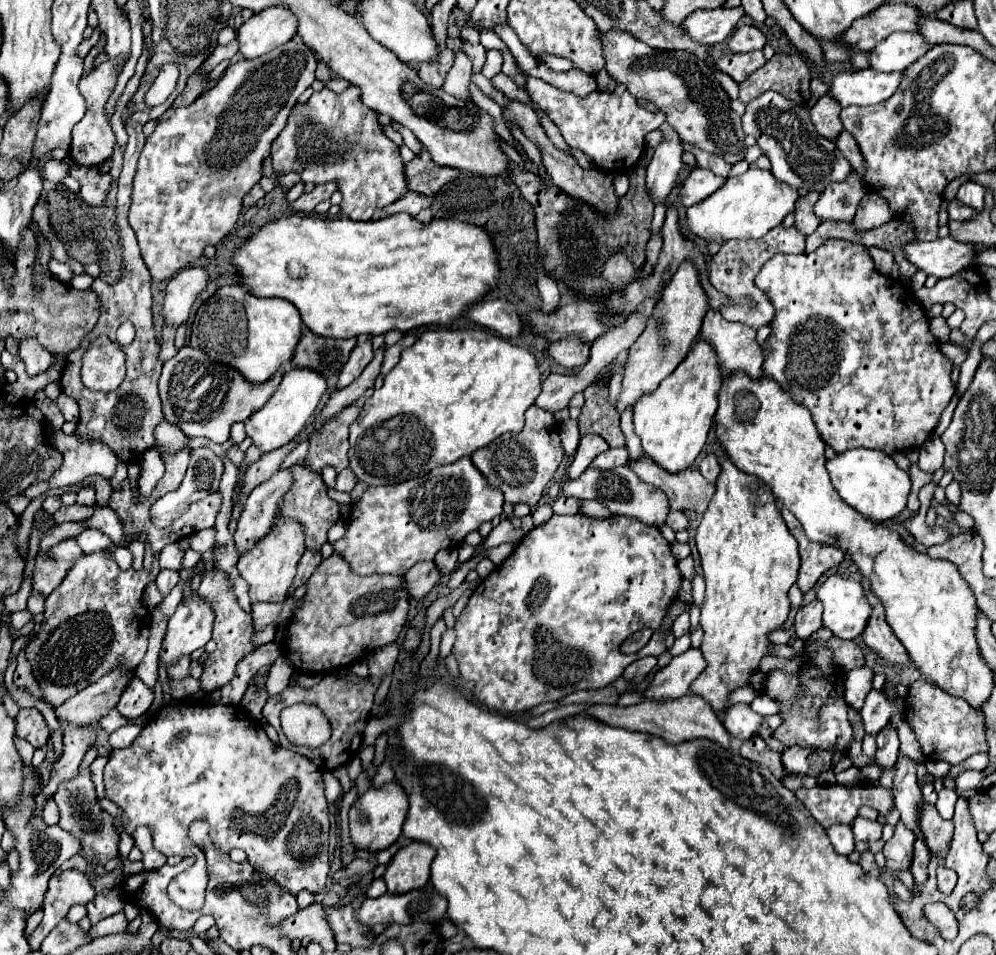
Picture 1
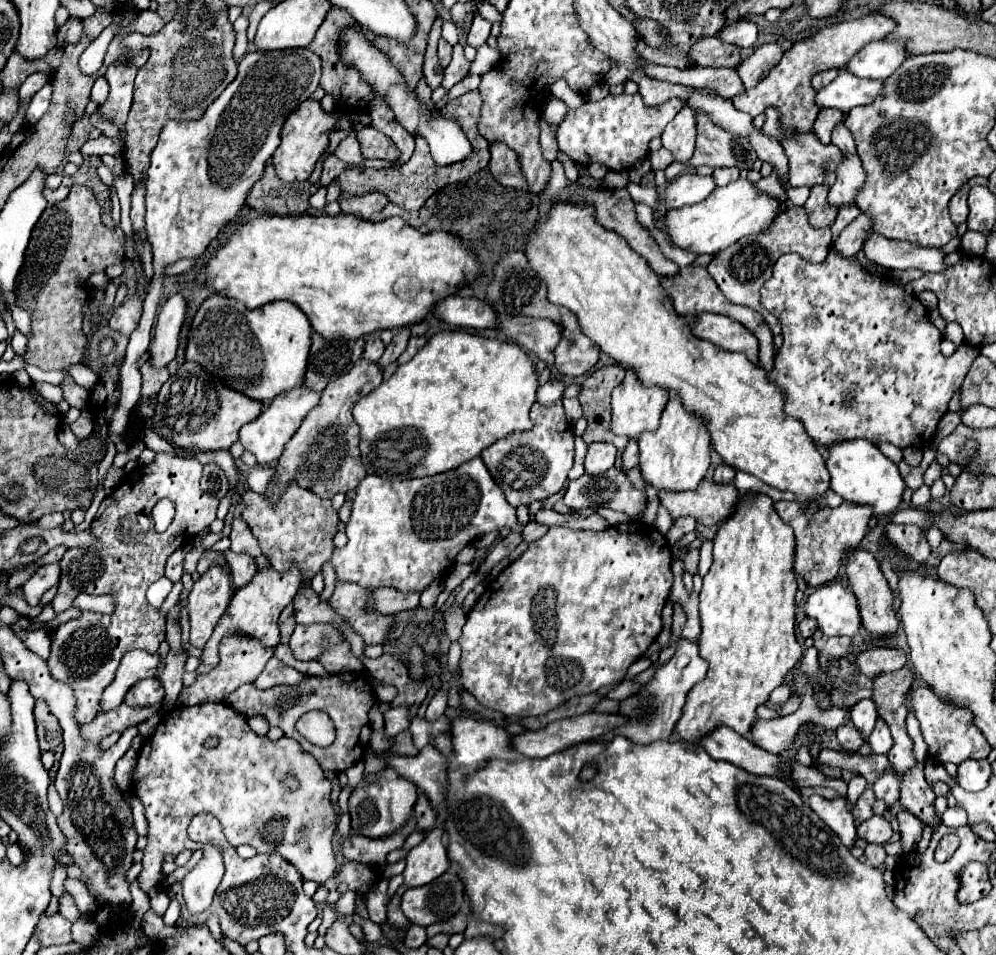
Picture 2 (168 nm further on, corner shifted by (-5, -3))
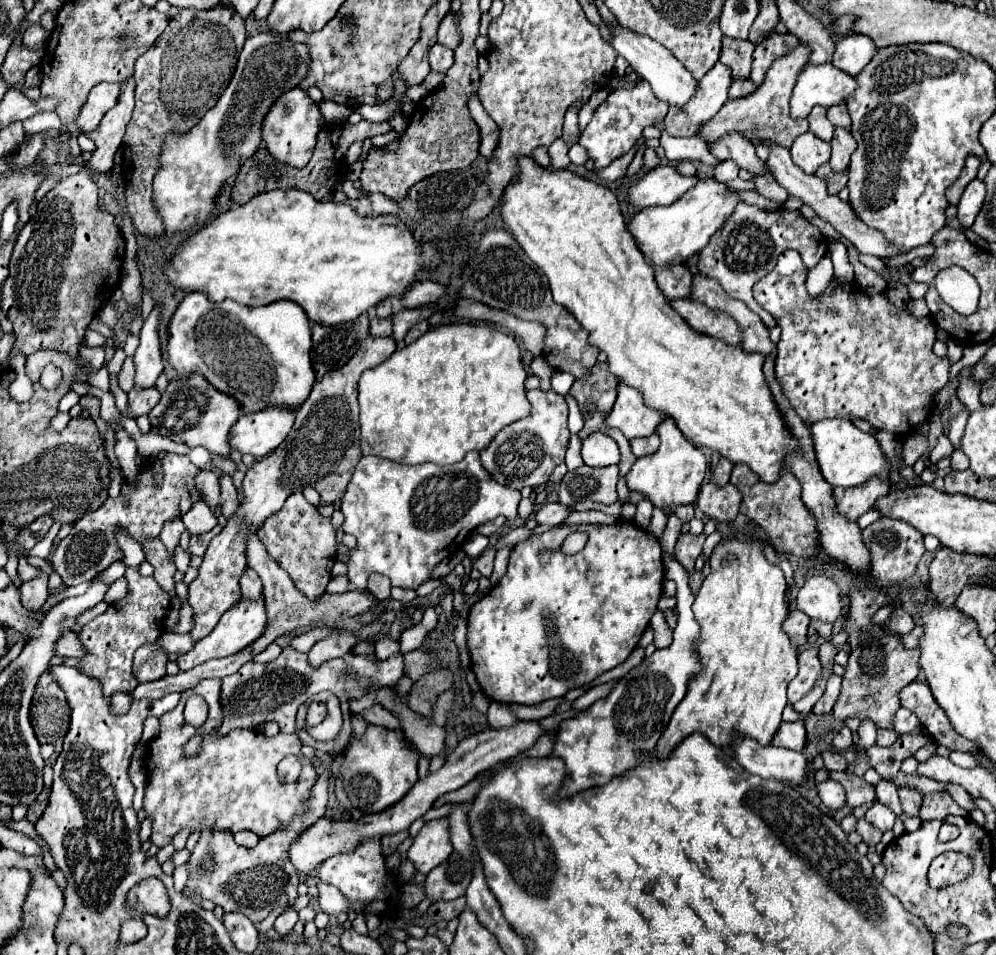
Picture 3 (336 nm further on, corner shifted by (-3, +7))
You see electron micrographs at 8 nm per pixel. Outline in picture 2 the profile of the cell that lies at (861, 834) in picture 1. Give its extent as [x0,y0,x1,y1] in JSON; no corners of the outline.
[857,816,893,844]

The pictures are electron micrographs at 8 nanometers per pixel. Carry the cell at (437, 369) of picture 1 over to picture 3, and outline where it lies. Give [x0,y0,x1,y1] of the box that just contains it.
[359,324,529,466]

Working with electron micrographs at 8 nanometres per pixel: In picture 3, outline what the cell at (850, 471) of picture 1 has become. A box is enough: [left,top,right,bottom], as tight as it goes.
[809,418,889,488]

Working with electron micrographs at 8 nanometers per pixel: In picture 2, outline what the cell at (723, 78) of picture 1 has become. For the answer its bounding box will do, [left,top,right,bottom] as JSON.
[645,62,745,100]

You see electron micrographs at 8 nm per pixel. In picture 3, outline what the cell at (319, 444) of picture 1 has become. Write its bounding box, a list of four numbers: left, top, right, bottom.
[189,336,397,640]

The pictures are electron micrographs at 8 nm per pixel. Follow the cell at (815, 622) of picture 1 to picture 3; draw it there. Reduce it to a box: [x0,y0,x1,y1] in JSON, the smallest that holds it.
[783,608,809,648]

